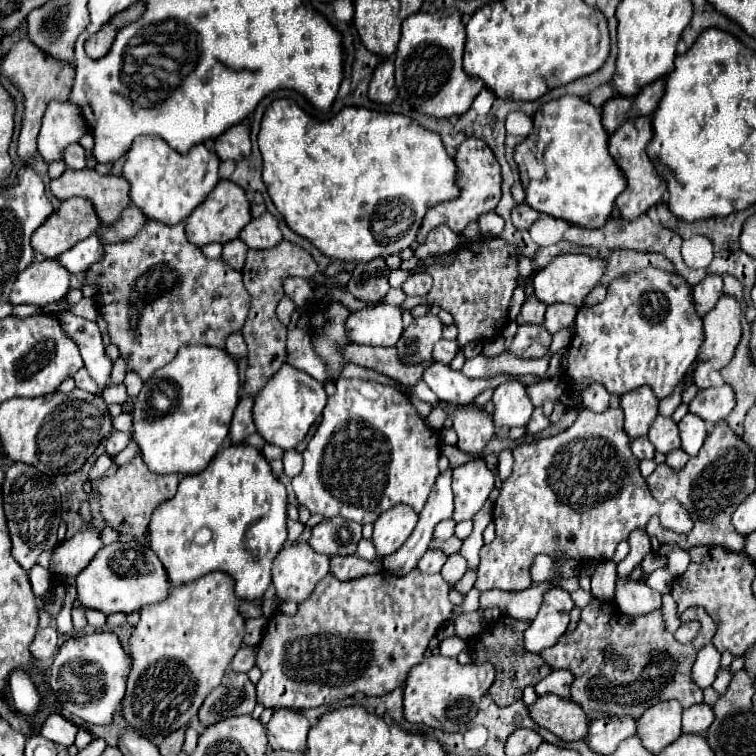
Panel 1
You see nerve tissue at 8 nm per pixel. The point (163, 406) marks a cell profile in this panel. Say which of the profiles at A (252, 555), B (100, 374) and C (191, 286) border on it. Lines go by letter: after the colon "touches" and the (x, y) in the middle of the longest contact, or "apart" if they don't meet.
A: touches (202, 470)
B: apart
C: touches (176, 355)

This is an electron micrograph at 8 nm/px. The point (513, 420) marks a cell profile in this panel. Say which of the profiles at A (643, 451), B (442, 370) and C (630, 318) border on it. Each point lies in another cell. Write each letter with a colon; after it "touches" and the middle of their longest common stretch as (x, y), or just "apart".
A: apart
B: touches (504, 381)
C: apart

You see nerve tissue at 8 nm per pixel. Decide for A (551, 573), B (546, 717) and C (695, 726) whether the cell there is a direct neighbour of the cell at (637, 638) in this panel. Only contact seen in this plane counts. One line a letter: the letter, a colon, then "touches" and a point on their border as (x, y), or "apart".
A: apart
B: touches (580, 708)
C: touches (692, 705)

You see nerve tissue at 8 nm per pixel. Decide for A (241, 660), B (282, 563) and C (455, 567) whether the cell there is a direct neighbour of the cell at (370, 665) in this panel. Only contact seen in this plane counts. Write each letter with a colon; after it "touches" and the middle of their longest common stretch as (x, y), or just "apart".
A: touches (256, 655)
B: touches (313, 590)
C: touches (444, 579)

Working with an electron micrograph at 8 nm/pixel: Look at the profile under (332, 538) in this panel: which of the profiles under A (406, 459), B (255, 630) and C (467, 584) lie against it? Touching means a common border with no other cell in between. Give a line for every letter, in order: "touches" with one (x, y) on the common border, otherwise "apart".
A: touches (344, 518)
B: apart
C: apart

